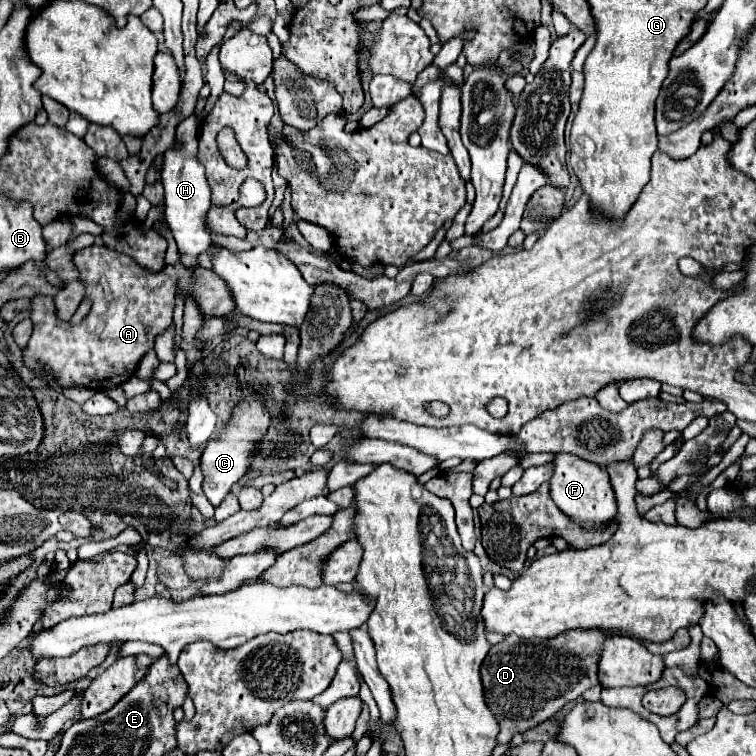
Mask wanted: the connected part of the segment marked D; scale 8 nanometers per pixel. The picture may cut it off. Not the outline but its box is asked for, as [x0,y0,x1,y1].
[480,630,610,744]

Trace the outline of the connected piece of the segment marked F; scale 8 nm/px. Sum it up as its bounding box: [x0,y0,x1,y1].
[550,454,616,528]

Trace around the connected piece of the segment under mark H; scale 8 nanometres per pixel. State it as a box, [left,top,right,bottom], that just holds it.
[162,116,212,266]

